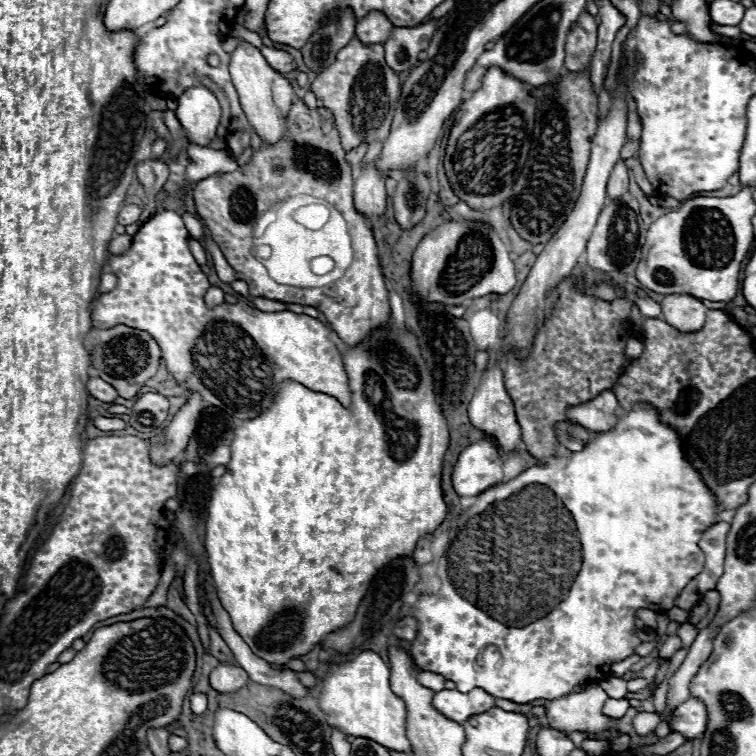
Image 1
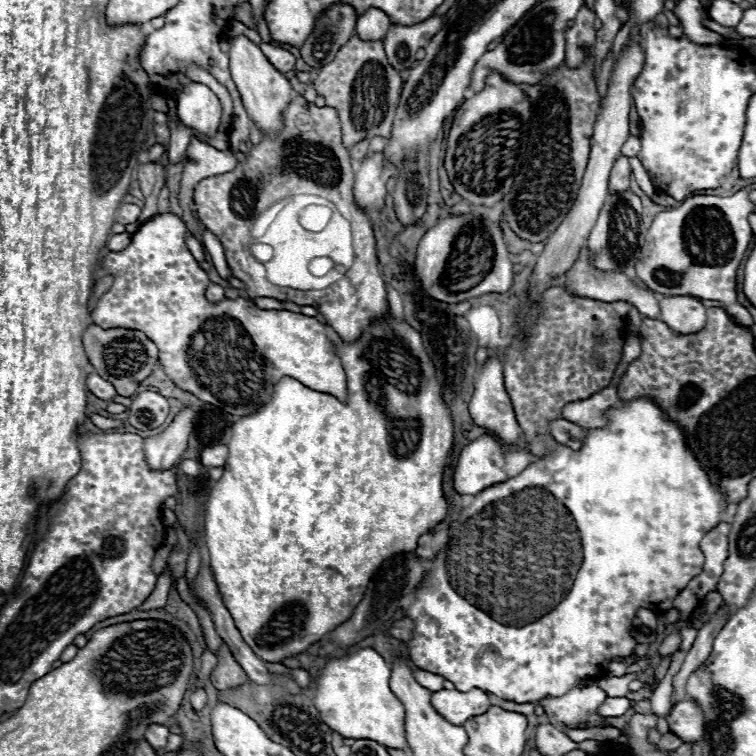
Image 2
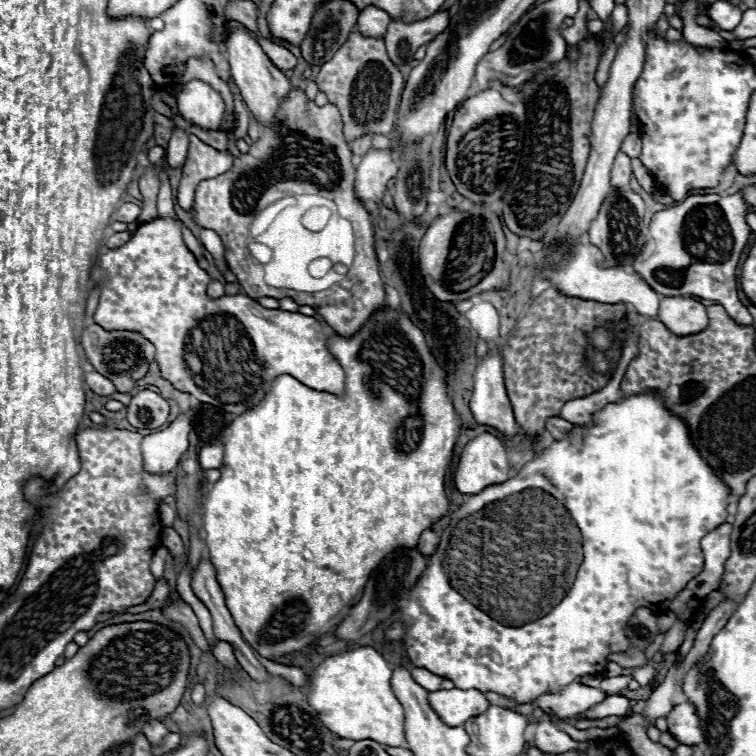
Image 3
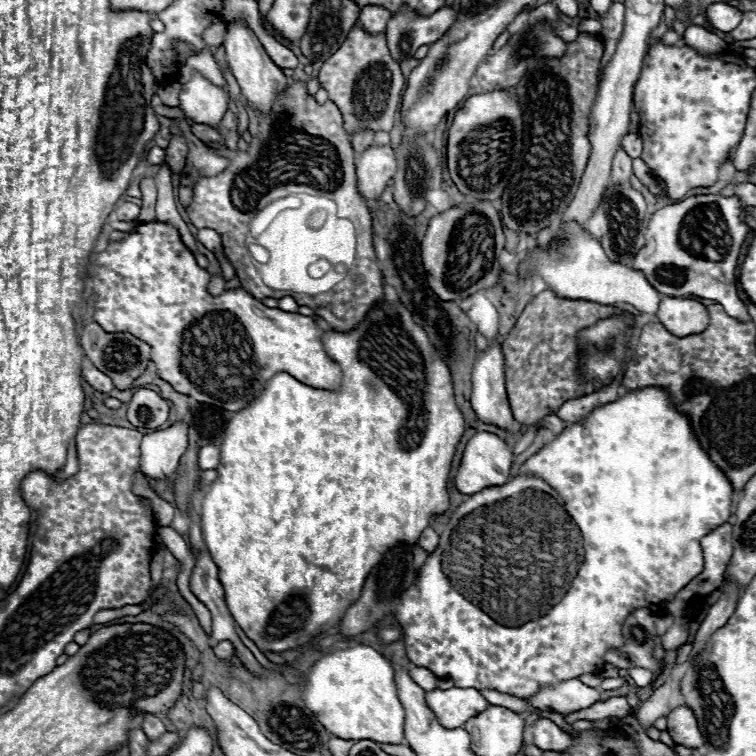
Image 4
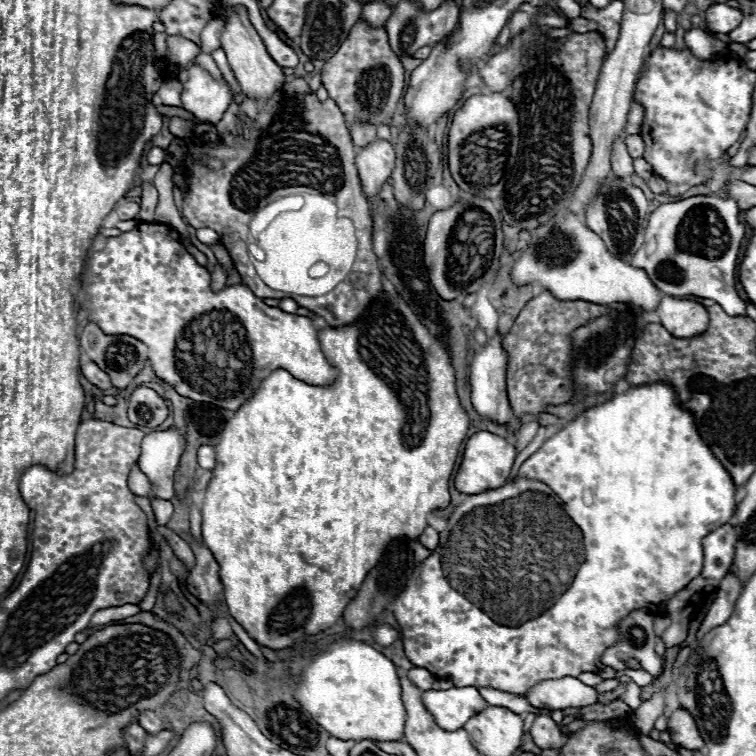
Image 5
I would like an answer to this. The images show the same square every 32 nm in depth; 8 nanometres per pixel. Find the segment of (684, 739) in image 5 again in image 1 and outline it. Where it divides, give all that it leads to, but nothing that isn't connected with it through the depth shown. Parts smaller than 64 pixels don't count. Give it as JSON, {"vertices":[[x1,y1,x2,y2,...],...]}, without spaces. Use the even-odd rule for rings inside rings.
{"vertices":[[688,698,684,704,680,704,674,710,674,716,670,720,670,728,674,732,684,734,688,740,692,740,692,738,704,734,706,720,708,720,708,716,706,716,704,702,696,700,696,698]]}

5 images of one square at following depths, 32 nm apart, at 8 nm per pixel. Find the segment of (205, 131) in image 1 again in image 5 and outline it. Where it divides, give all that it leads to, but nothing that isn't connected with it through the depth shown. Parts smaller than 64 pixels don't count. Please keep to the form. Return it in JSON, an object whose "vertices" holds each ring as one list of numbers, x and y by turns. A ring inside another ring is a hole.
{"vertices":[[194,66,190,68,190,80,184,84,180,100,182,108,188,110,198,122,216,124,228,110,232,94,226,82,216,82,208,76,208,72]]}

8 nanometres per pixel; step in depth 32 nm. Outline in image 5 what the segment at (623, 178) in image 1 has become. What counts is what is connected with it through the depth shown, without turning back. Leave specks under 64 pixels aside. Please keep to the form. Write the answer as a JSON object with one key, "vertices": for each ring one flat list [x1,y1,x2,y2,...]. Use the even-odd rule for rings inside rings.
{"vertices":[[618,138,614,144,614,152,612,152,612,172,616,178,626,178,634,174,634,166,632,166,634,158,630,158,626,146,624,146,624,138]]}

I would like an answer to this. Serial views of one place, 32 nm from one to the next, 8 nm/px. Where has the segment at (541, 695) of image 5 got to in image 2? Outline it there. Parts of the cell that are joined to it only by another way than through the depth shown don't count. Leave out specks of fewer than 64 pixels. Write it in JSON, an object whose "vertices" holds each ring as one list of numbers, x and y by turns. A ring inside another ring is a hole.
{"vertices":[[598,686,572,688,564,696,558,698,542,698,540,704,546,710,548,722,552,726,568,726,580,728,604,728,604,716,598,714,598,708,606,700,606,692]]}

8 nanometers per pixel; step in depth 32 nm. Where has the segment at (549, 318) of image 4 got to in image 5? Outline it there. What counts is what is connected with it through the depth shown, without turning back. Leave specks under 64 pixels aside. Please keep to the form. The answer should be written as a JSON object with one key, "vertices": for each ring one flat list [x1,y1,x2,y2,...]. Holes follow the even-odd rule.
{"vertices":[[548,290,532,298,516,318,514,326,502,340,502,348,508,352,508,398,516,418,546,414,546,406,558,406,574,396,572,380,572,332,596,316,608,314,610,308,584,300,558,300]]}

